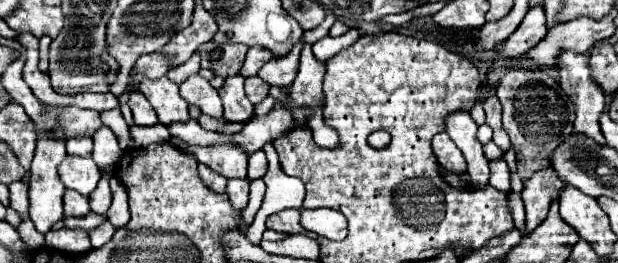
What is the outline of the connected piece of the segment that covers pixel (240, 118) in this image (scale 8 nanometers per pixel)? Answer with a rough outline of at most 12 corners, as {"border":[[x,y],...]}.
{"border":[[240,74],[218,90],[228,122],[246,124],[254,104]]}

